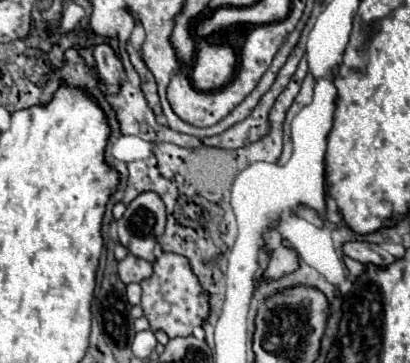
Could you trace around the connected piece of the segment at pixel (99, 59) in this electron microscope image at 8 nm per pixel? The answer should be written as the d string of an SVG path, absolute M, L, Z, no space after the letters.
M98 45L94 49L94 59L96 59L96 69L98 69L98 77L104 85L114 85L120 83L122 79L122 63L120 59L114 55L114 51L108 45Z

